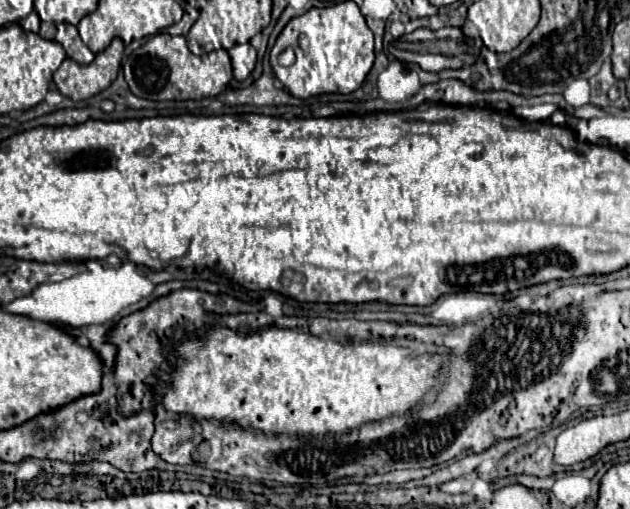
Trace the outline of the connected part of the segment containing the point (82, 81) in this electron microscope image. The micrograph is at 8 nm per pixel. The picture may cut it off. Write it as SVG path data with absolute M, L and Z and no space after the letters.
M113 39L111 45L103 53L97 53L93 63L89 65L77 65L73 59L65 59L55 71L53 81L61 95L73 101L89 99L115 81L121 67L121 59L123 41Z

